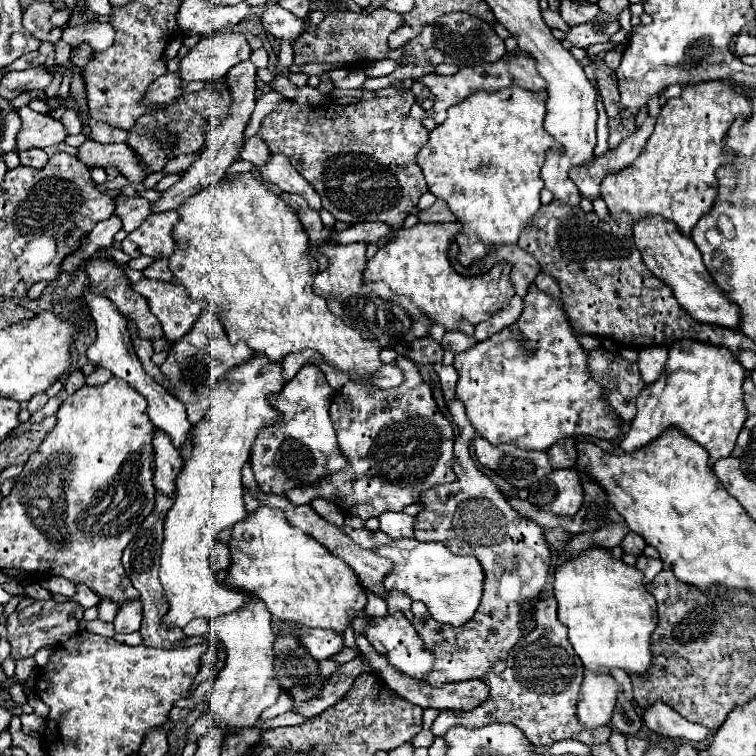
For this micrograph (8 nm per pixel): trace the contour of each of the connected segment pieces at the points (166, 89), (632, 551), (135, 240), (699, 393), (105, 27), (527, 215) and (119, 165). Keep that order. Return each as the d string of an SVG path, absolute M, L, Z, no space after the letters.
M167 73L165 77L161 75L157 81L153 81L149 93L145 93L145 105L169 105L181 95L181 83L183 79L179 73Z
M629 533L629 537L625 537L623 539L623 543L621 543L621 547L623 547L623 551L625 553L629 553L629 555L635 555L635 557L639 557L641 553L643 553L643 549L645 549L645 541L643 541L643 537L641 535L637 535L637 533Z
M175 211L149 215L139 229L135 229L125 237L125 241L121 243L123 253L127 253L129 257L139 257L139 255L149 255L153 259L169 257L175 249L171 235L175 221L177 221Z
M689 339L675 341L669 347L669 359L661 379L649 383L637 397L637 413L627 435L619 443L621 449L625 453L637 451L657 439L667 427L679 427L685 435L709 451L709 465L729 457L747 419L747 409L743 403L745 377L747 369L729 353L729 349Z
M87 23L74 27L64 27L62 40L76 49L82 43L88 43L91 48L97 51L108 49L113 44L115 31L109 23Z
M501 89L497 93L473 93L473 97L467 97L465 101L461 101L461 105L455 105L455 107L449 107L447 111L447 119L437 125L431 133L429 133L429 141L425 143L425 147L421 149L421 153L417 155L417 163L425 175L425 181L427 181L427 187L429 191L435 195L435 197L441 197L447 201L449 209L453 211L453 215L457 217L457 221L461 221L463 229L461 233L457 233L455 241L459 245L459 255L457 255L457 261L461 265L471 265L473 261L477 259L483 259L491 249L495 247L501 247L501 245L517 245L517 239L521 235L521 231L531 223L533 215L537 213L537 209L541 207L539 203L539 193L543 189L543 181L541 181L541 167L545 163L545 153L547 149L557 149L557 141L553 141L553 137L549 133L545 133L543 129L543 119L545 119L545 91L537 91L537 93L529 93L527 89Z
M85 141L81 147L77 147L77 159L89 167L115 167L131 183L141 183L147 177L135 153L125 143L101 145L97 141Z

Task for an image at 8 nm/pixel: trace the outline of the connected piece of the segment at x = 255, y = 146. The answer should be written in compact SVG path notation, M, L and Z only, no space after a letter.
M253 135L245 141L245 145L241 149L241 159L243 161L251 161L255 167L259 167L267 161L267 157L269 157L269 149L267 149L265 141L261 141L261 137Z

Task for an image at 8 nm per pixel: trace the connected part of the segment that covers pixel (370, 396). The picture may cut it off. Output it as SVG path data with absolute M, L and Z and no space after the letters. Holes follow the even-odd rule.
M399 355L397 367L405 373L405 381L397 389L374 391L349 381L335 391L331 403L331 421L337 433L337 443L349 465L317 485L305 489L291 489L285 497L291 503L311 503L315 497L335 503L345 515L369 519L385 511L403 511L403 507L417 503L419 495L435 485L453 483L453 443L455 433L451 423L437 409L431 387L421 379L413 361ZM385 403L399 403L397 411L387 411Z

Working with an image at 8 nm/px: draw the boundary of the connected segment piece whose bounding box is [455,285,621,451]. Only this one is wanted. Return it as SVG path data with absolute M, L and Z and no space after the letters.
M535 285L529 287L525 307L509 329L477 343L473 349L455 355L455 369L459 373L457 399L463 403L467 419L475 431L491 445L511 443L521 449L547 451L555 441L565 437L591 435L597 439L615 439L619 435L621 421L601 395L601 387L587 373L587 353L579 345L565 311L557 301L541 293Z

